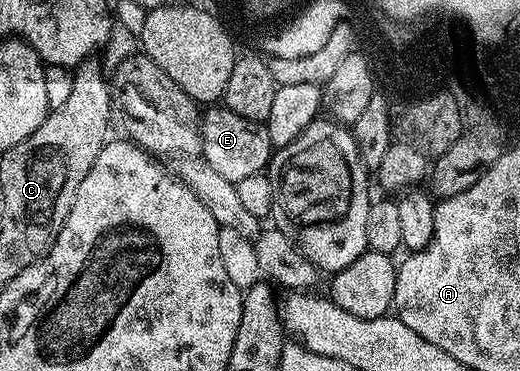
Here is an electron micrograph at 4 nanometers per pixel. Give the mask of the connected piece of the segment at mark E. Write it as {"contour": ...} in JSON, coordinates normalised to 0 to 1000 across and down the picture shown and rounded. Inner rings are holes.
{"contour":[[[425,280],[404,283],[388,305],[385,423],[392,426],[398,442],[406,442],[413,464],[423,464],[450,496],[475,474],[504,466],[527,412],[529,396],[517,375],[515,337],[485,329],[467,313],[452,313],[452,302],[435,296]]]}

